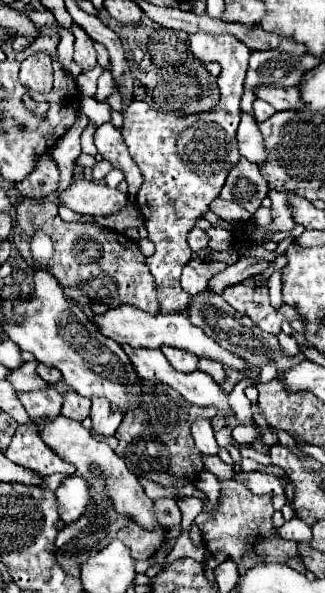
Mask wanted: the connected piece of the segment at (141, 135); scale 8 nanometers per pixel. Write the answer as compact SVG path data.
M208 32L192 34L190 48L200 60L216 60L222 66L222 74L218 76L218 106L204 114L172 116L156 110L148 102L134 100L124 112L122 126L122 136L130 156L144 176L144 184L138 192L138 206L144 216L148 240L156 246L154 254L148 256L146 262L156 282L160 312L182 312L188 306L190 296L180 288L180 272L192 258L186 236L204 212L210 210L210 202L220 194L230 168L240 160L236 128L240 124L240 96L252 50L232 34Z

